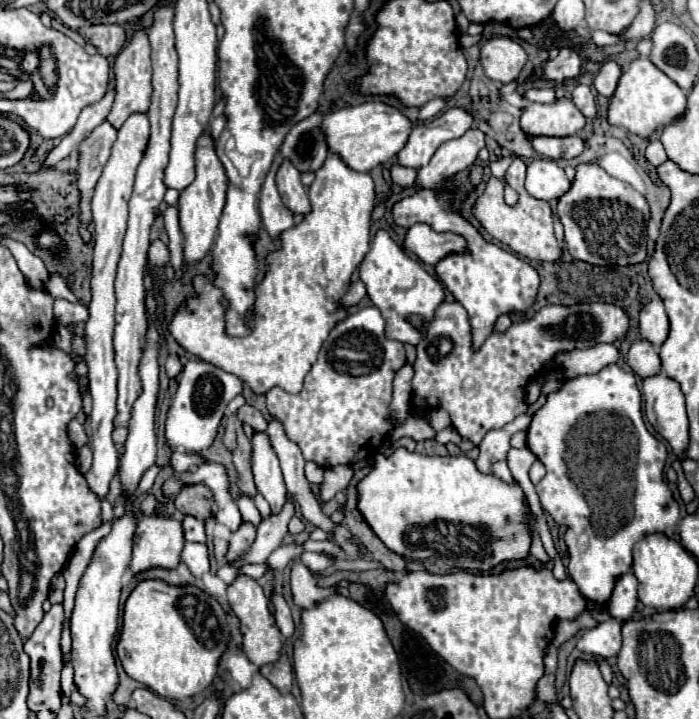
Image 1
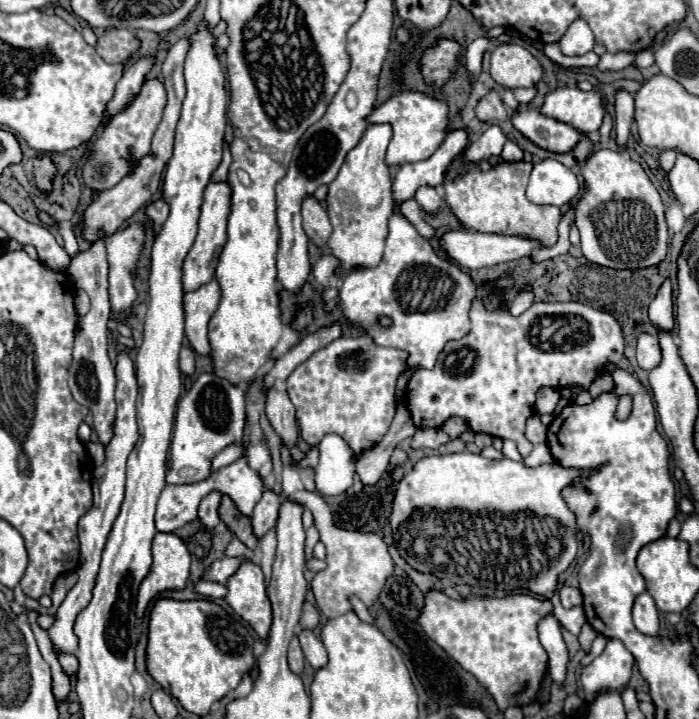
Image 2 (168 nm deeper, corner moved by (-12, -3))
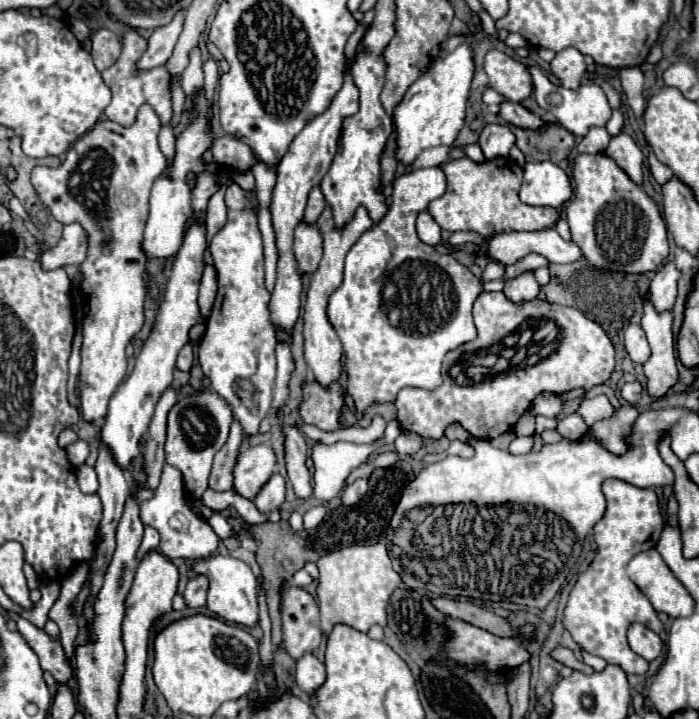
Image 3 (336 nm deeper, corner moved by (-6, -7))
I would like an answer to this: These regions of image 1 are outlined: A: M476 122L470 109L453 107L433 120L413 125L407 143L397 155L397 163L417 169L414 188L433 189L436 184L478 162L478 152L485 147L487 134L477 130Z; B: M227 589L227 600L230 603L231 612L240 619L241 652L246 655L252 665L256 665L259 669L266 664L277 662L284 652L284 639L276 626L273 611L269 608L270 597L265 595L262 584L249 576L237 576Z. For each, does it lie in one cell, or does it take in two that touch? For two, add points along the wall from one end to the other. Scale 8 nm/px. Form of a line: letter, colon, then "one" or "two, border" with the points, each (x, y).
A: two, border (474, 125), (458, 137), (444, 141), (433, 152), (430, 159), (417, 169)
B: one

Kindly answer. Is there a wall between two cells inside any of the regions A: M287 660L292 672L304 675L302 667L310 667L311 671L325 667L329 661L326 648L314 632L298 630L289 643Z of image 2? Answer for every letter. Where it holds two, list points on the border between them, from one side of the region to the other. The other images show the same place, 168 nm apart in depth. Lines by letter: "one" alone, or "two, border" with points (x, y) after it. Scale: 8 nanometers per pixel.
A: two, border (296, 633), (301, 649), (306, 665)

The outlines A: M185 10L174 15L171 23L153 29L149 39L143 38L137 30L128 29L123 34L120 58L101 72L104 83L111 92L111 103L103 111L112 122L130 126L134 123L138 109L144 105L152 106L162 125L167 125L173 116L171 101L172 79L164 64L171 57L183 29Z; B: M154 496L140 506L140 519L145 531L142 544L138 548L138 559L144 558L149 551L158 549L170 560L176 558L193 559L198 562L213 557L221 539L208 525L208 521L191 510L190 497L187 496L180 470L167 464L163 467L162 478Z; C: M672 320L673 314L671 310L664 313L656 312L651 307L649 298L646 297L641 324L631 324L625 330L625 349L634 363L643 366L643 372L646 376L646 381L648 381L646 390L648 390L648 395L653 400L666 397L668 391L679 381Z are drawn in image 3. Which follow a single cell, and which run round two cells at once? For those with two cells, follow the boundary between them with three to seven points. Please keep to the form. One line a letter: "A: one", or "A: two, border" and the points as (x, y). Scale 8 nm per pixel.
A: two, border (147, 40), (135, 67), (147, 70), (163, 66)
B: two, border (145, 526), (153, 526), (159, 532), (158, 548)
C: two, border (641, 324), (640, 326), (644, 331), (650, 350), (650, 356), (643, 365)

